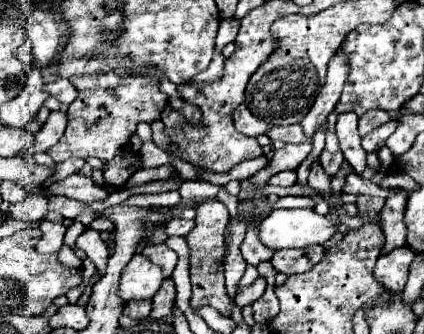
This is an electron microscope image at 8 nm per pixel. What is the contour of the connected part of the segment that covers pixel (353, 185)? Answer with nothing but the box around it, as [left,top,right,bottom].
[343,172,389,198]

